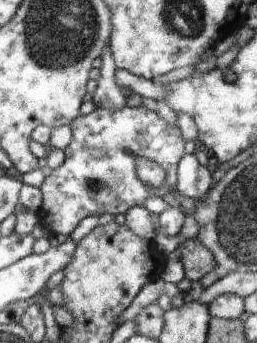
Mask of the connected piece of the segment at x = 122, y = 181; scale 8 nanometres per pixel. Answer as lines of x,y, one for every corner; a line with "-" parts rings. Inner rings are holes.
144,105
127,107
111,111
104,107
98,107
87,115
77,116
70,124
72,140
63,150
64,162
52,170
51,174
43,180
40,192
43,194
43,203
38,210
41,221
53,234
69,234
89,216
102,214
125,214
132,207
142,207
143,202
150,197
162,197
176,190
177,164
185,155
184,145
186,141
177,127
172,128
156,111
147,109
-
144,157
157,162
165,170
165,181
160,187
146,186
137,176
135,160

